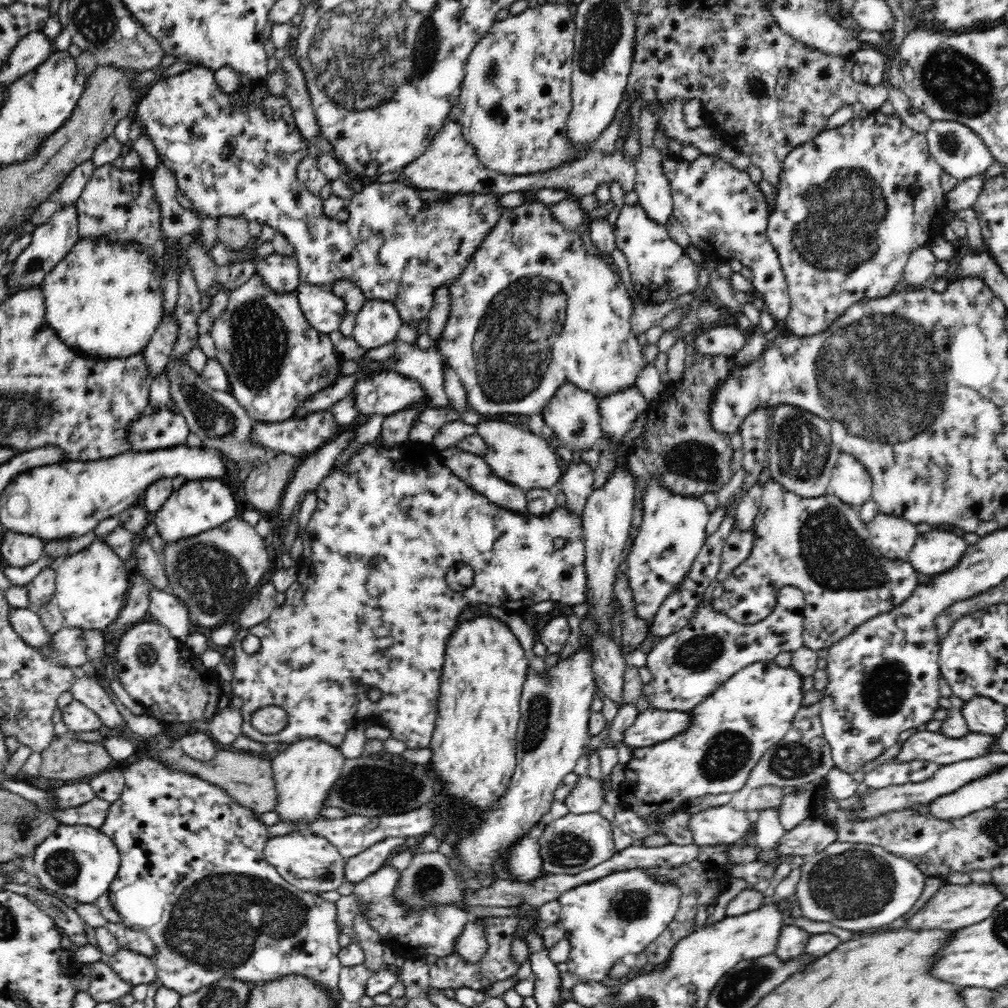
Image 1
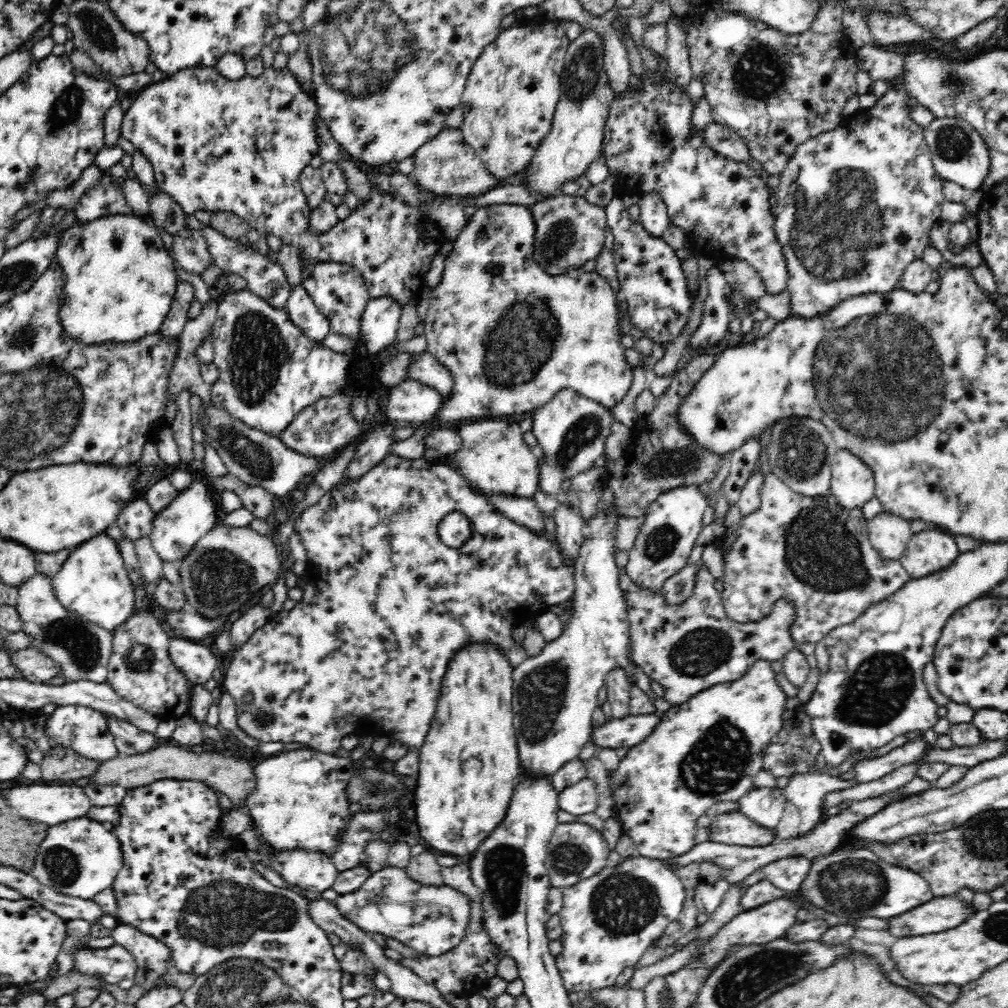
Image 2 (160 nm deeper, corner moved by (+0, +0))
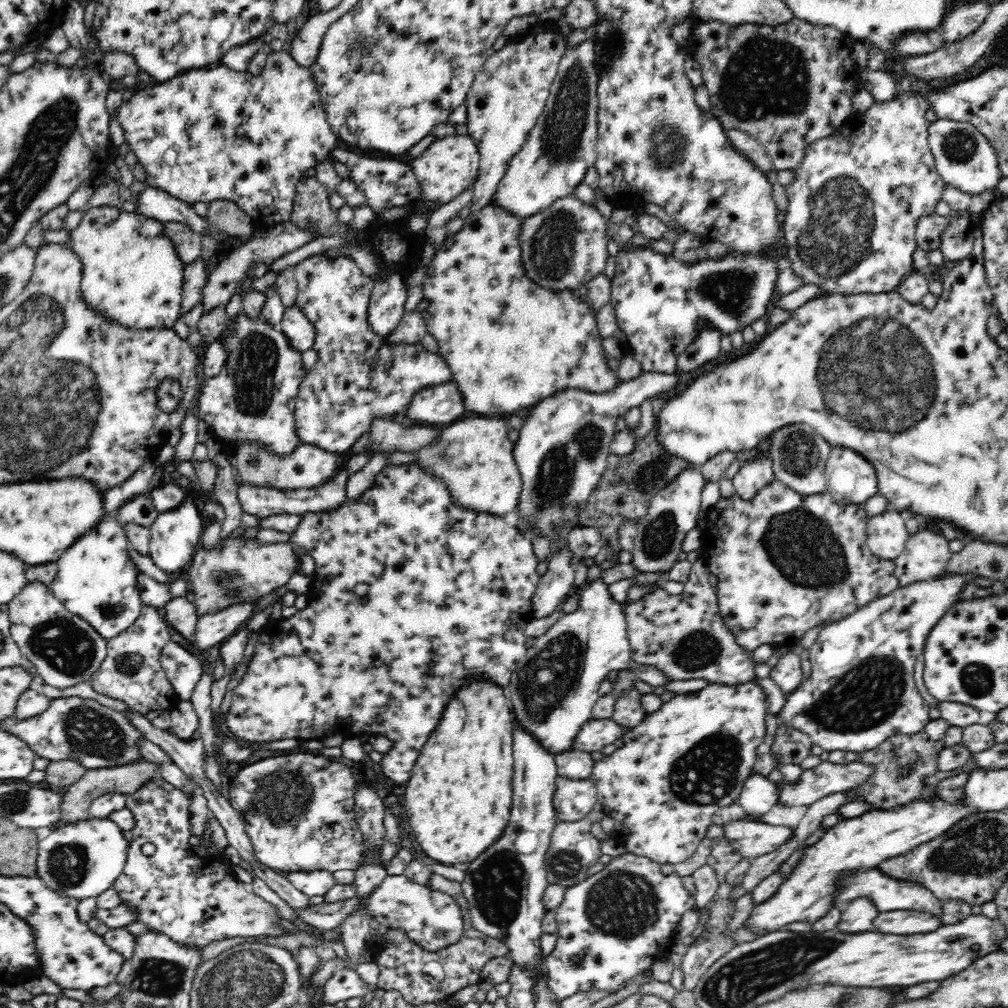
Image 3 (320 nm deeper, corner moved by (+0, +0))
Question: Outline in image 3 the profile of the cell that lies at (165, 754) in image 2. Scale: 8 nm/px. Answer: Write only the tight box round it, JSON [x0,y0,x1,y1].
[50,761,159,830]

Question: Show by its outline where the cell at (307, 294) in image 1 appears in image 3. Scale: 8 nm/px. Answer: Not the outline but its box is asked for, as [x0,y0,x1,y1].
[278,306,315,354]

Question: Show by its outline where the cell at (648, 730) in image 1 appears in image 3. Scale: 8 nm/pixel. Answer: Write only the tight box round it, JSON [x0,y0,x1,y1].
[572,718,625,753]

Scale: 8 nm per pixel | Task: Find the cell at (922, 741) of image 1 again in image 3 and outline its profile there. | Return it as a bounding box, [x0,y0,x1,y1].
[776,760,872,806]

